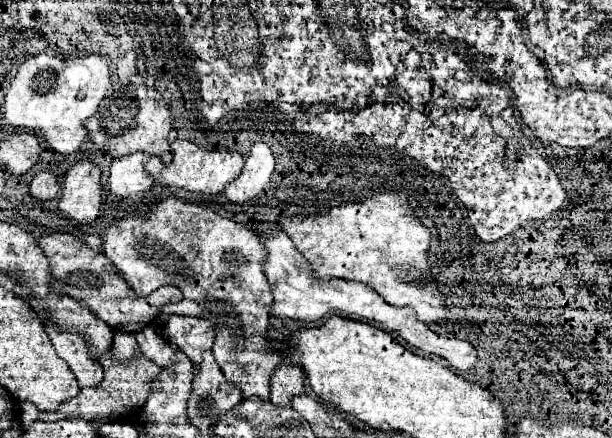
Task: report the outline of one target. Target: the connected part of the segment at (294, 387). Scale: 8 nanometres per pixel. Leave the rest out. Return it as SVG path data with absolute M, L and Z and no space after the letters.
M282 364L274 370L270 382L270 402L276 406L290 406L292 398L304 392L304 376L298 366Z

